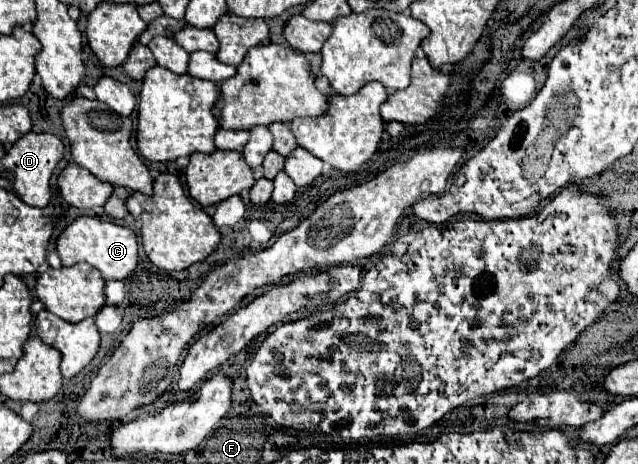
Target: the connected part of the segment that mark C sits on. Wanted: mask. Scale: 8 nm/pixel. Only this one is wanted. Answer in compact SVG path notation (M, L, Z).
M82 216L72 222L56 242L58 256L62 258L64 266L74 266L78 262L88 262L100 270L106 280L126 280L138 266L138 240L136 232L124 228L120 224Z

